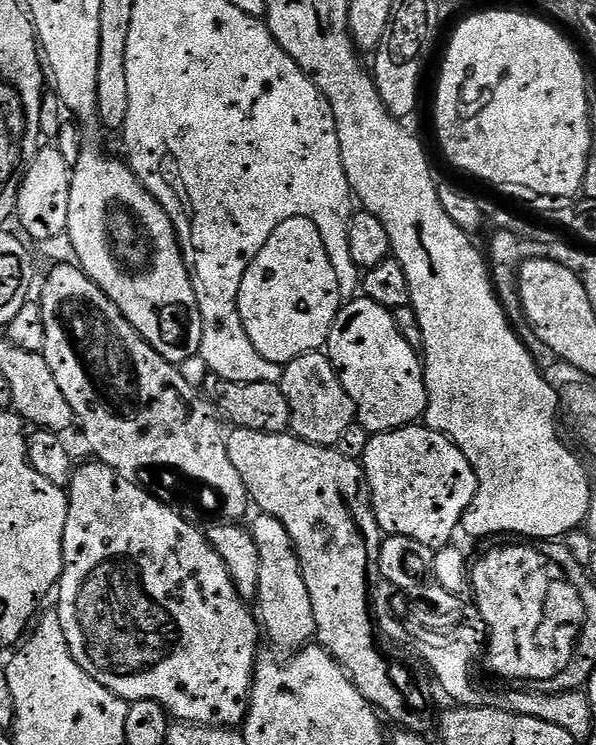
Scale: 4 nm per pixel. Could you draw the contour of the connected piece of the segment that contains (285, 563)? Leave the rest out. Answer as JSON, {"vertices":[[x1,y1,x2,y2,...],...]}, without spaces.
{"vertices":[[257,515,257,520,250,524,254,542,258,542,258,558,261,559,261,570,258,573,257,596,258,620,266,633,266,640,280,648,299,650,313,643,316,634,314,606,310,606,310,590,302,578,300,563,296,557,296,548,286,526,278,518]]}

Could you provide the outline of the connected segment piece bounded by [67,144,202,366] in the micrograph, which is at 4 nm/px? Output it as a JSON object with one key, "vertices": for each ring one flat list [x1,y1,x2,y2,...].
{"vertices":[[88,144,80,152,80,157,74,160,72,164,72,181,70,182,70,222,68,223,68,235,74,242,74,249,77,250,76,264,80,269,89,276,94,283,106,294,106,298,110,298,110,302,114,302,114,306,118,306,118,310,126,318,126,322,130,322,130,326,134,326,134,330,140,337,145,340,155,352,162,354,162,358,166,358,171,364,184,366,184,363,193,356,199,357,200,347,202,346,202,314,198,310,198,298,194,298,194,286,190,282,190,274,188,267,184,265,184,252,180,248,180,239,176,236,174,226,170,222,170,218,166,214,166,210,154,198,154,194,150,194,150,190,146,190,146,186,142,186,140,179,135,176,123,159,115,160,112,156,107,156,102,149,96,144]]}

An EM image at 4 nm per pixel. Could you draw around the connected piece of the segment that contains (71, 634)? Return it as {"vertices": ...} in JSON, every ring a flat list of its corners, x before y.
{"vertices":[[99,462,84,464,72,473,72,483,68,485,68,513,66,514,66,534,62,542,64,551,64,569,60,575,58,593,60,592,60,608,58,615,60,625,66,634,66,642,70,646,70,654,74,654,74,662,94,678,94,682,102,682,106,690,110,690,118,698,129,702,149,700,158,702,168,712,173,721,203,726,206,728,235,729,243,725,248,715,248,698,252,694,252,675,256,673,256,662,260,640,262,644,262,628,249,605,239,596,234,582,227,572,225,562,218,558,214,546,210,546,207,535,199,532,191,519,185,518,173,508,167,508,158,498,154,498,146,489,134,480,115,472,110,466]]}

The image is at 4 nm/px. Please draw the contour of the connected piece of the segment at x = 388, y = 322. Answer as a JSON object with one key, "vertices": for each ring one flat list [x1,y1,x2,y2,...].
{"vertices":[[363,298,347,301,334,318,326,355,354,402,356,420,369,434,407,428,423,417,428,408,424,365,417,349,402,338,389,309]]}

